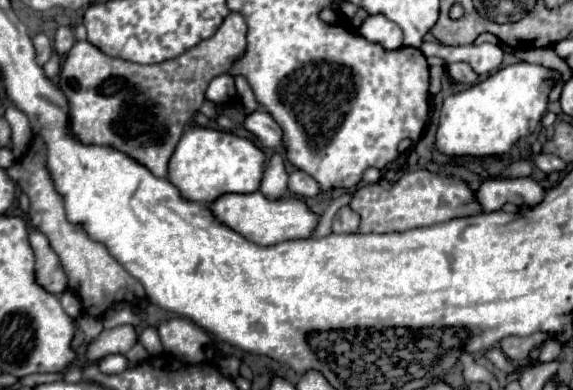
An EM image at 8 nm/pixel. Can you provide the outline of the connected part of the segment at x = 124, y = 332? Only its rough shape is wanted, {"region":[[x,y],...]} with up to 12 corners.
{"region":[[132,325],[102,329],[86,359],[124,355],[136,345]]}

